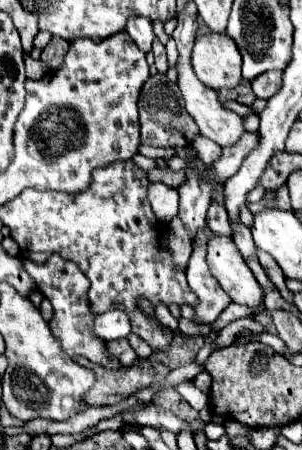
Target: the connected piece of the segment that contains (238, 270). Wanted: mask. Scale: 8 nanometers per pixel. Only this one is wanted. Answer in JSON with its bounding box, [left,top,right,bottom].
[206,234,262,306]

